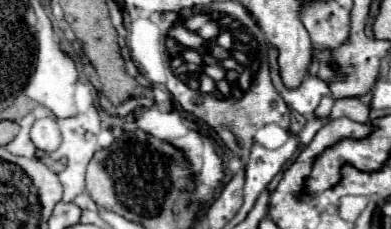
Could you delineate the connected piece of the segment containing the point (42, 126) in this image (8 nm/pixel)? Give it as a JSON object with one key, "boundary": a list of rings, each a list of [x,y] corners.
{"boundary":[[[41,117],[31,127],[31,141],[43,151],[55,151],[61,145],[61,131],[57,121],[51,117]]]}

